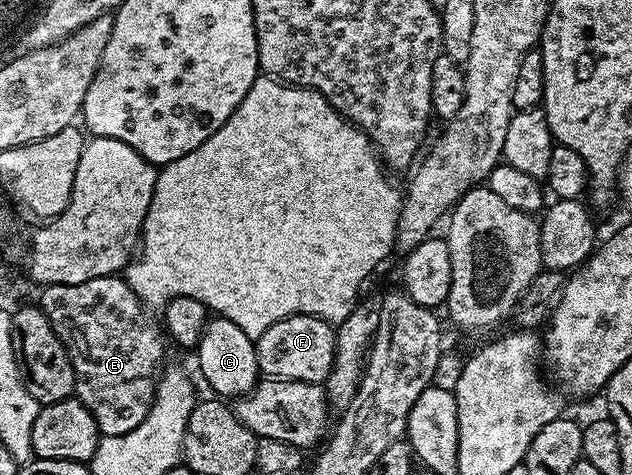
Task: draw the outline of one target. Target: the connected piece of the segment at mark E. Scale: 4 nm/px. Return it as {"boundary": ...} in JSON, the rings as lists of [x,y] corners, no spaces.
{"boundary":[[[121,276],[97,277],[88,283],[75,285],[48,285],[41,290],[42,314],[52,323],[52,331],[64,343],[74,372],[74,397],[96,419],[102,437],[115,437],[140,427],[154,402],[156,378],[163,372],[162,360],[166,357],[167,338],[159,322],[146,314],[147,306],[132,291]]]}

